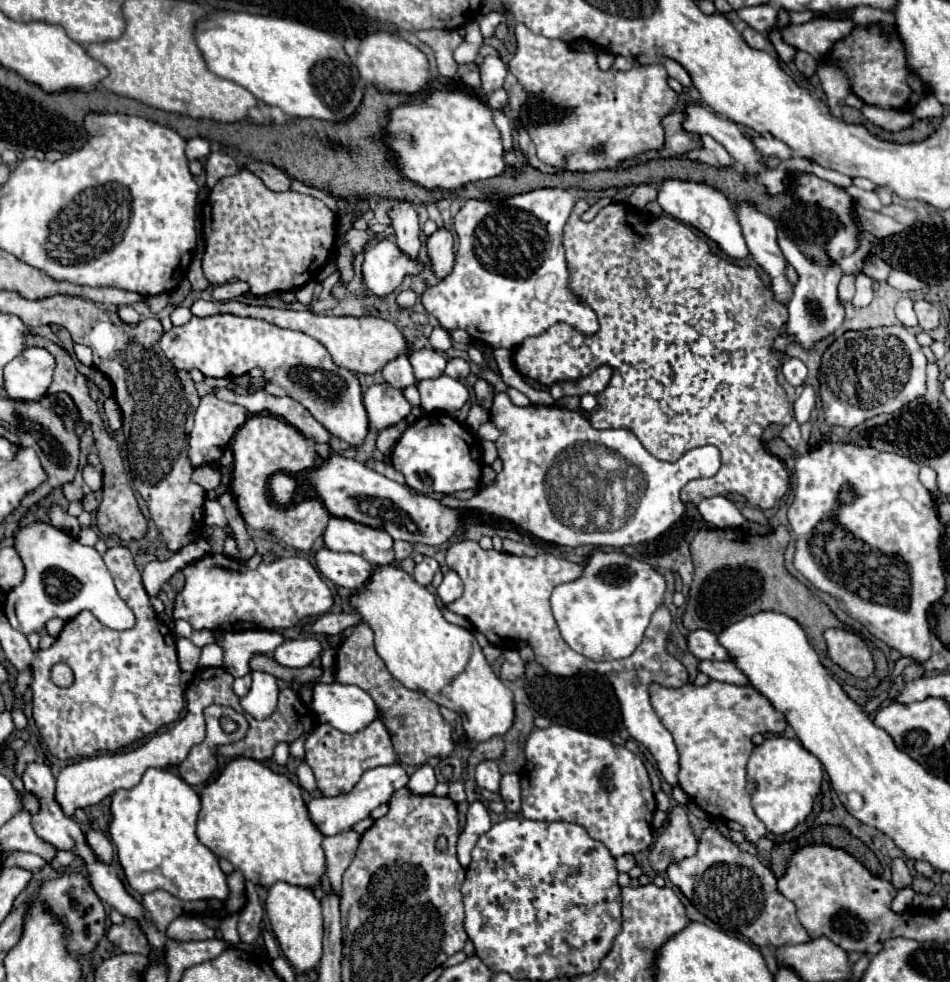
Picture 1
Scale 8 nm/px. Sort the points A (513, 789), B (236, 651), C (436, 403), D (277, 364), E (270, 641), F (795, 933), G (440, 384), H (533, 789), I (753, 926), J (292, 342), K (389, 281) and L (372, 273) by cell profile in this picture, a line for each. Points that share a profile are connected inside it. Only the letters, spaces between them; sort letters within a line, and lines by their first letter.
A
B E
C G
D J
F I
H
K L

